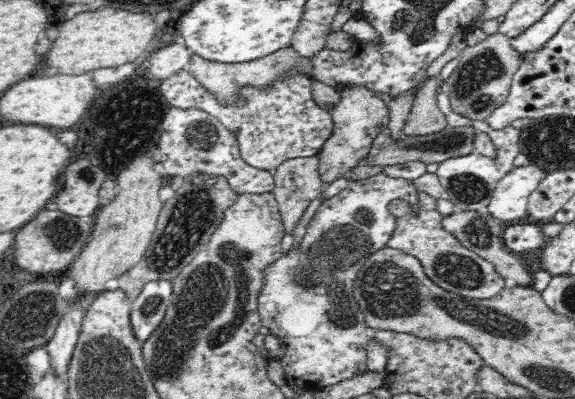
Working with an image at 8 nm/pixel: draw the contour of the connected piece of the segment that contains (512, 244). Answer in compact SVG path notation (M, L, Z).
M510 225L503 231L502 239L507 249L518 255L545 247L545 233L539 225Z

